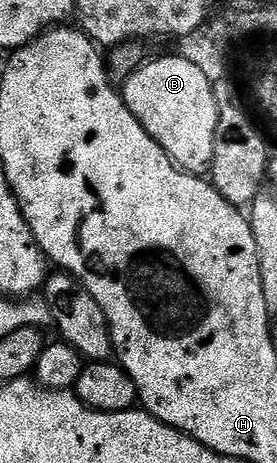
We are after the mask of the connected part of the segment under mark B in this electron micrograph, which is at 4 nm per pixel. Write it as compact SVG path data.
M179 56L173 58L160 58L157 62L152 60L145 61L144 65L131 74L130 77L123 79L122 93L124 103L134 112L138 124L146 128L150 137L159 144L166 156L180 169L188 174L204 176L211 171L212 161L214 160L214 136L218 128L218 104L214 100L212 91L213 81L206 78L206 74L195 64L190 64L189 60Z

